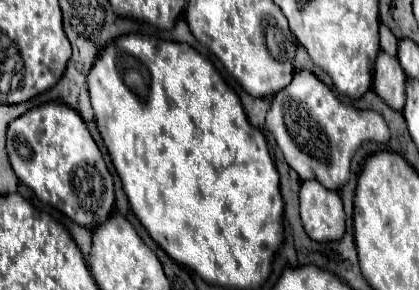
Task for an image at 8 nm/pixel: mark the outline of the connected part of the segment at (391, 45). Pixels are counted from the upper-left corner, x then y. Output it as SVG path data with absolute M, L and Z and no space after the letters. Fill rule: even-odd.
M381 26L381 48L383 48L385 52L389 52L391 56L397 54L397 38L395 38L393 32L391 32L389 28L385 28L385 26Z

